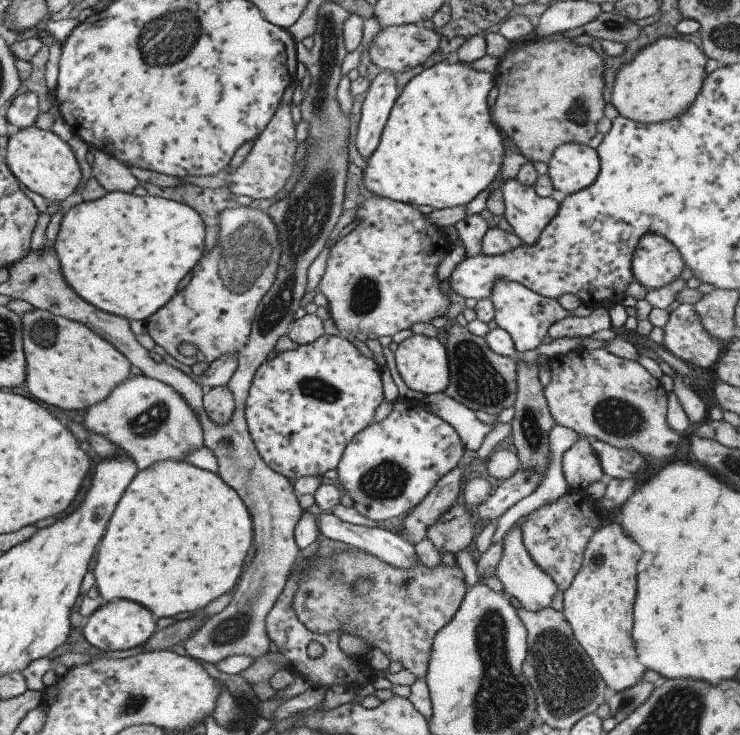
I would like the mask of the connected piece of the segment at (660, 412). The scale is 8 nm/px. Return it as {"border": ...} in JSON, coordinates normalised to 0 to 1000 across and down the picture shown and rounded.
{"border":[[[780,473],[768,480],[742,487],[743,518],[734,527],[734,541],[750,576],[776,585],[785,595],[815,600],[834,610],[858,610],[869,623],[874,623],[877,634],[901,629],[915,612],[920,590],[909,588],[901,574],[901,533],[893,527],[889,516],[882,514],[861,491],[842,488],[820,479],[818,473],[793,476]]]}

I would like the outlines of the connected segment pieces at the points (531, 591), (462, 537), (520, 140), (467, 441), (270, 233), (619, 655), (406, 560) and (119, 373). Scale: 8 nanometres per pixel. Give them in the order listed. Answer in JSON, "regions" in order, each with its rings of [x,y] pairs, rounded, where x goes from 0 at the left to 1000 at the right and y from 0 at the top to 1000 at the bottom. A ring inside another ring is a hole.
{"regions":[[[[693,713],[677,732],[677,759],[669,773],[672,785],[681,800],[681,807],[700,824],[714,831],[728,833],[739,827],[754,805],[753,797],[742,784],[736,784],[715,759],[705,739],[704,714]]],[[[628,687],[628,695],[623,702],[612,707],[577,716],[576,732],[582,736],[591,751],[615,754],[627,748],[628,743],[639,735],[639,699]]],[[[757,46],[734,50],[707,50],[680,67],[664,99],[672,131],[662,147],[662,159],[674,180],[680,180],[715,220],[742,220],[743,208],[764,195],[793,197],[804,184],[805,169],[815,159],[814,133],[816,83],[785,52],[764,52]]],[[[603,536],[572,539],[572,547],[574,547],[574,552],[577,552],[577,558],[582,563],[604,574],[618,588],[618,593],[620,593],[620,599],[623,599],[627,610],[641,614],[647,610],[647,605],[653,601],[653,596],[664,588],[669,577],[689,574],[695,562],[693,552],[688,552],[688,555],[682,555],[682,558],[677,558],[673,562],[669,574],[664,580],[658,580],[658,577],[650,577],[645,571],[638,558],[628,555],[620,547],[615,547]]],[[[336,279],[304,283],[301,288],[293,291],[293,299],[296,299],[296,316],[291,321],[291,335],[258,365],[258,378],[253,388],[241,395],[223,416],[218,416],[209,427],[195,435],[196,452],[208,468],[218,471],[231,487],[236,487],[250,498],[284,494],[301,482],[312,484],[318,479],[322,480],[323,475],[331,471],[347,414],[369,386],[374,367],[377,333],[373,328],[372,307],[358,288],[336,283]],[[242,468],[261,468],[266,479],[258,486],[250,486],[242,480]]],[[[823,709],[820,716],[807,717],[804,727],[799,727],[788,750],[788,765],[785,765],[782,778],[777,781],[772,795],[758,808],[758,814],[761,814],[759,835],[772,854],[777,871],[799,898],[801,909],[809,916],[818,933],[830,941],[839,941],[839,939],[858,933],[868,925],[868,918],[874,912],[864,901],[858,901],[858,887],[853,879],[855,871],[850,865],[855,852],[853,849],[853,824],[855,824],[855,811],[858,811],[858,765],[861,765],[864,754],[866,754],[864,743],[858,737],[853,737],[847,727],[842,727],[839,716],[831,709]]],[[[434,698],[427,702],[427,707],[435,735],[488,747],[491,751],[503,754],[507,759],[515,762],[515,765],[520,765],[520,767],[526,767],[531,773],[542,773],[542,776],[550,776],[550,773],[561,770],[561,765],[566,765],[558,741],[542,735],[542,732],[534,729],[527,722],[493,714],[476,714],[453,705],[447,698]]],[[[42,422],[27,430],[30,473],[35,490],[34,525],[53,547],[82,558],[112,558],[142,544],[147,533],[177,512],[176,493],[147,465],[118,444]]]]}

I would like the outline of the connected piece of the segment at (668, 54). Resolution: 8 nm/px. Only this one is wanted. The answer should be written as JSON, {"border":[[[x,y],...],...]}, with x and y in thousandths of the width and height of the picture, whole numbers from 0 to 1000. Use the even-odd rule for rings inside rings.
{"border":[[[893,52],[874,65],[864,65],[858,76],[831,95],[824,140],[835,155],[864,169],[907,163],[923,155],[945,128],[953,109],[953,72],[920,52]]]}

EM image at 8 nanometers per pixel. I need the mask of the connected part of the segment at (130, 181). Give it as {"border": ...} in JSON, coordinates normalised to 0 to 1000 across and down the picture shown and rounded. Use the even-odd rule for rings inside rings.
{"border":[[[126,200],[119,205],[126,211],[124,242],[143,263],[176,263],[186,252],[186,245],[168,223]]]}

